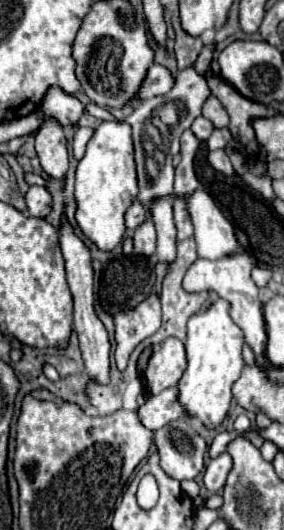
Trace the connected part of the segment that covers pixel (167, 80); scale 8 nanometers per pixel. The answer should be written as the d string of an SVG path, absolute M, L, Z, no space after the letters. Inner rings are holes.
M153 63L149 67L149 71L147 71L147 79L145 79L143 87L141 87L139 97L141 99L151 99L155 95L165 95L165 93L169 93L173 89L173 85L175 85L173 73L167 67Z

